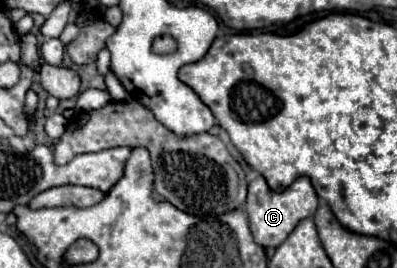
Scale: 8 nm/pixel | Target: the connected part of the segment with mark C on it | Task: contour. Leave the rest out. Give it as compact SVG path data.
M257 177L249 183L245 211L249 217L249 227L251 227L255 243L261 247L279 247L301 219L315 215L317 193L307 177L299 177L297 181L293 181L293 185L287 187L283 193L271 191L267 181L263 177Z

